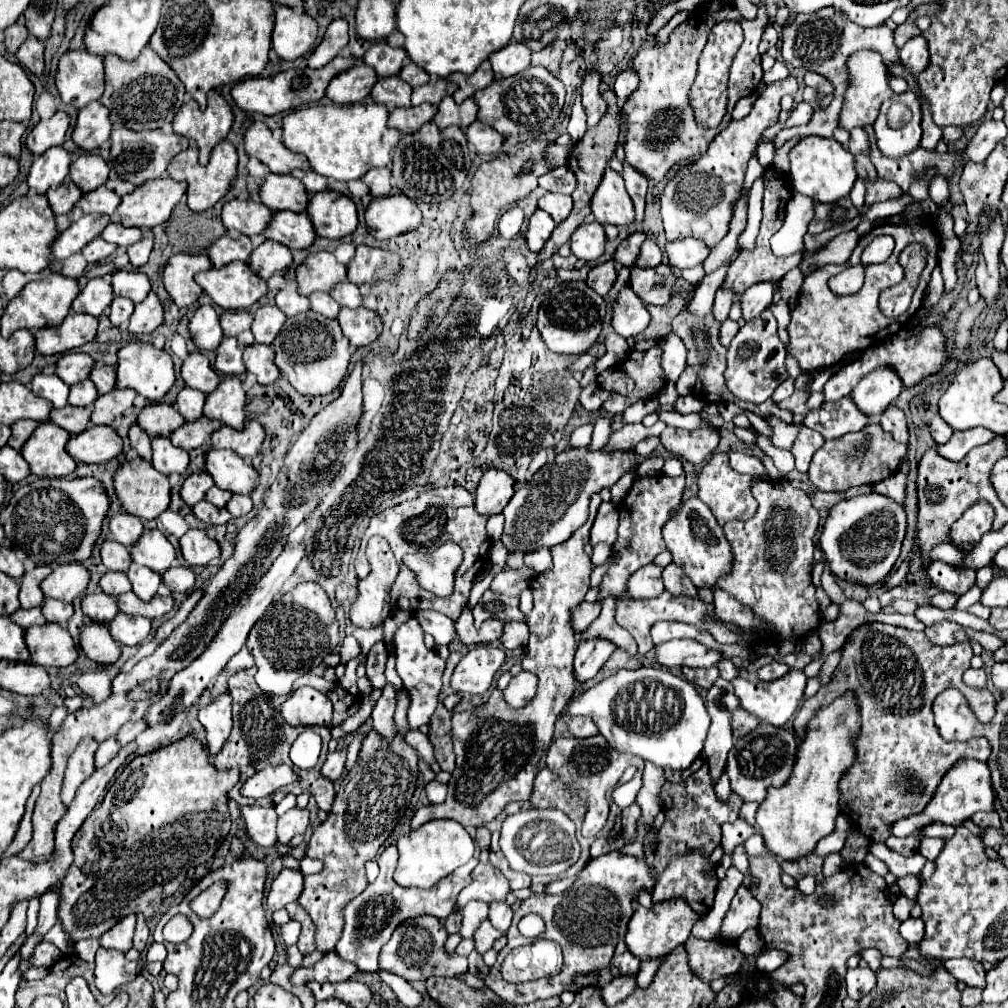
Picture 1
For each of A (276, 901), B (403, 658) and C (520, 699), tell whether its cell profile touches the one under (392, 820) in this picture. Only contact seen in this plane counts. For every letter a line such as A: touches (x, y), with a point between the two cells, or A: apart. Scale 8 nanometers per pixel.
A: touches (302, 890)
B: touches (408, 708)
C: apart

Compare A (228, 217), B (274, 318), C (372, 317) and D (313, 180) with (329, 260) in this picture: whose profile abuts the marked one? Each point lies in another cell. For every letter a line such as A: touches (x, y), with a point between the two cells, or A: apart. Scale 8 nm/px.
A: apart
B: apart
C: apart
D: apart

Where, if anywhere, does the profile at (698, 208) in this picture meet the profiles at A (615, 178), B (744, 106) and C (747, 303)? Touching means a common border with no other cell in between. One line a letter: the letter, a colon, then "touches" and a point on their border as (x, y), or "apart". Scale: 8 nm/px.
A: apart
B: touches (749, 111)
C: apart

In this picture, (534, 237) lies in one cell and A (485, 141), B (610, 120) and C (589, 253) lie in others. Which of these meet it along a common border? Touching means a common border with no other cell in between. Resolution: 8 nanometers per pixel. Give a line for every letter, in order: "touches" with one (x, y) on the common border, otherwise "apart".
A: apart
B: touches (548, 240)
C: apart

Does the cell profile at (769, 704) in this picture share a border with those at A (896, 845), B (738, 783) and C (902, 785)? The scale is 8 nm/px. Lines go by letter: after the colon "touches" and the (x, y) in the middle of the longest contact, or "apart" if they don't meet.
A: apart
B: touches (772, 724)
C: touches (798, 707)

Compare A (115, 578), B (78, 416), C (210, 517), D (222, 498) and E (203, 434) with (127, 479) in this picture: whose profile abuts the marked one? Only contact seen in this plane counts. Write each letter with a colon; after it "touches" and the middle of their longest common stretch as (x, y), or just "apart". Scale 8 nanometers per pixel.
A: apart
B: apart
C: apart
D: apart
E: apart

